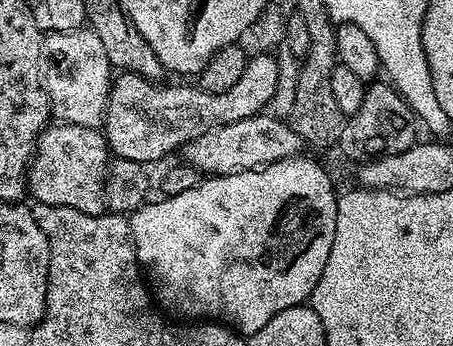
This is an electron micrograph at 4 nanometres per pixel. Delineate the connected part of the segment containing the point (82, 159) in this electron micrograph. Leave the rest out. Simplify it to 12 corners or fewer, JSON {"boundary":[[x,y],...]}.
{"boundary":[[57,122],[27,171],[34,203],[106,213],[104,133]]}

